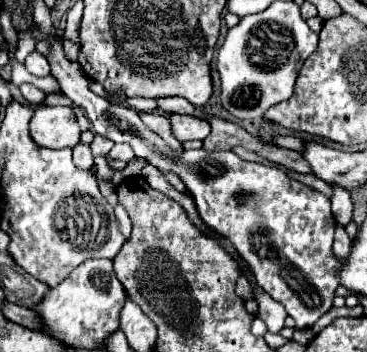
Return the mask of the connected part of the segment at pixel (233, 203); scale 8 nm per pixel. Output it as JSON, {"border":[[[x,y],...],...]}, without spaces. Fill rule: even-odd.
{"border":[[[33,29],[33,37],[51,43],[51,75],[59,81],[63,93],[85,109],[93,131],[115,143],[131,145],[135,157],[145,159],[161,173],[177,175],[195,199],[203,223],[235,245],[241,259],[245,259],[253,271],[259,287],[285,305],[297,329],[311,327],[333,307],[335,289],[341,285],[339,263],[331,251],[337,221],[323,193],[291,179],[275,167],[243,161],[233,151],[209,153],[203,149],[171,149],[155,131],[143,125],[137,111],[127,105],[113,105],[95,95],[81,67],[67,61],[57,41],[45,37],[37,29]]]}

